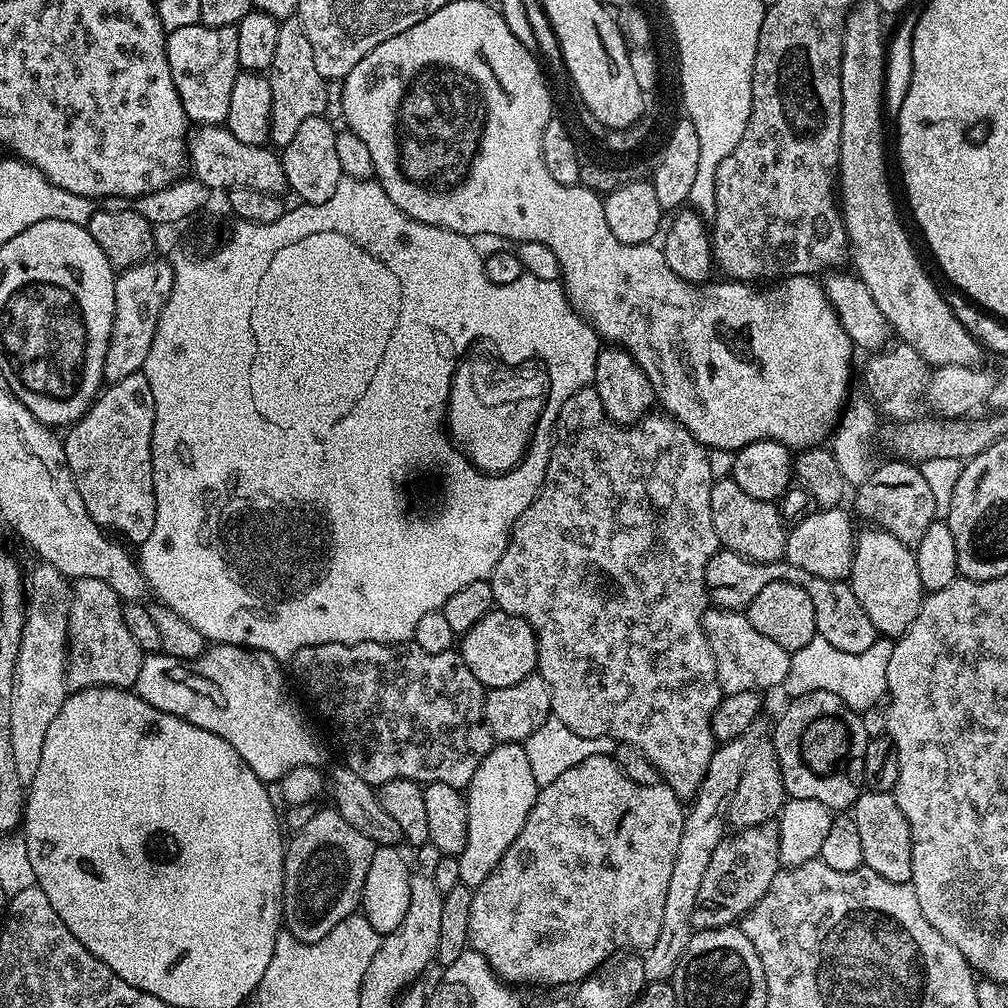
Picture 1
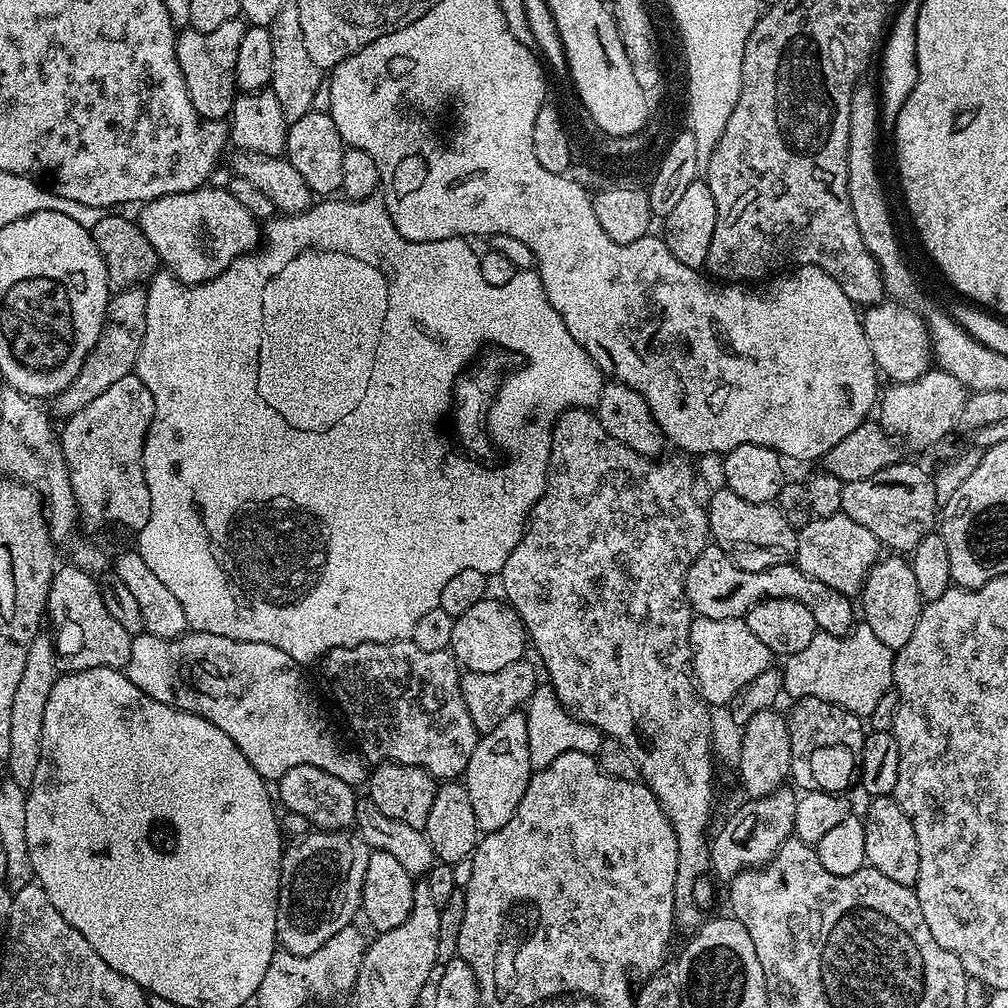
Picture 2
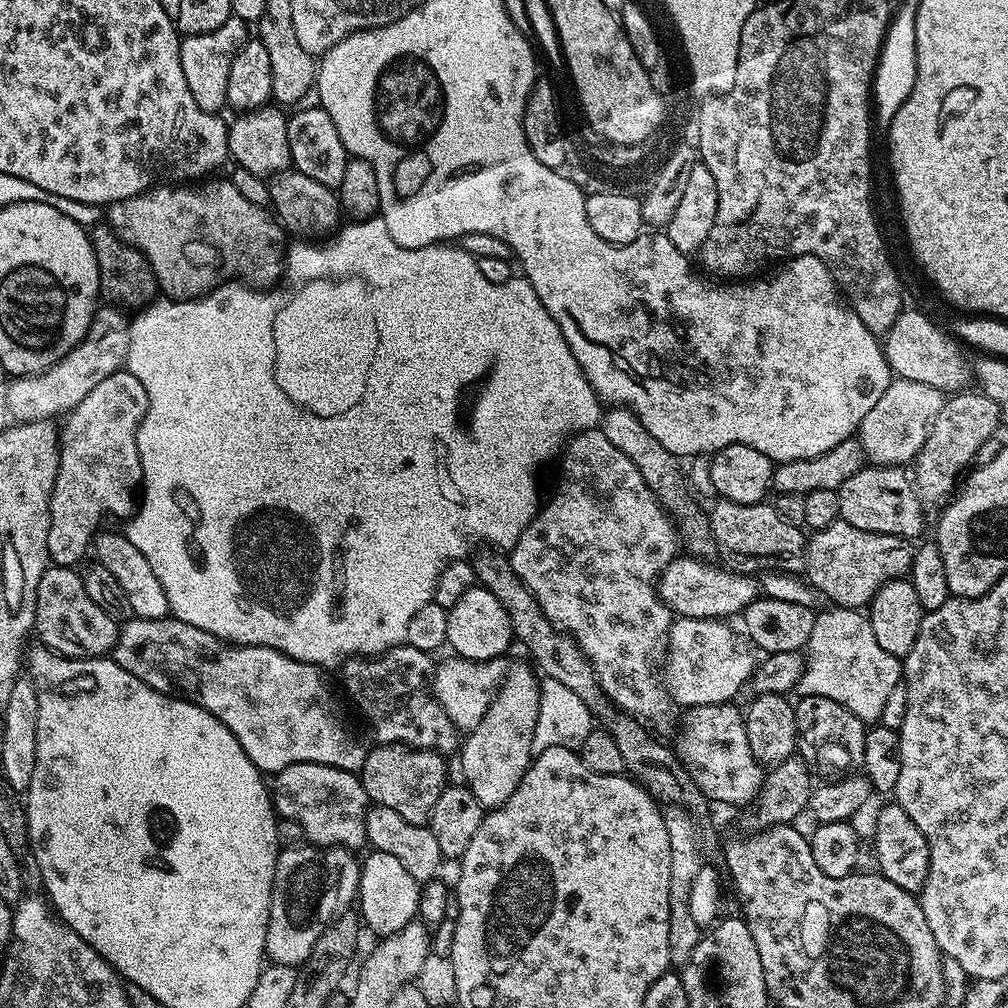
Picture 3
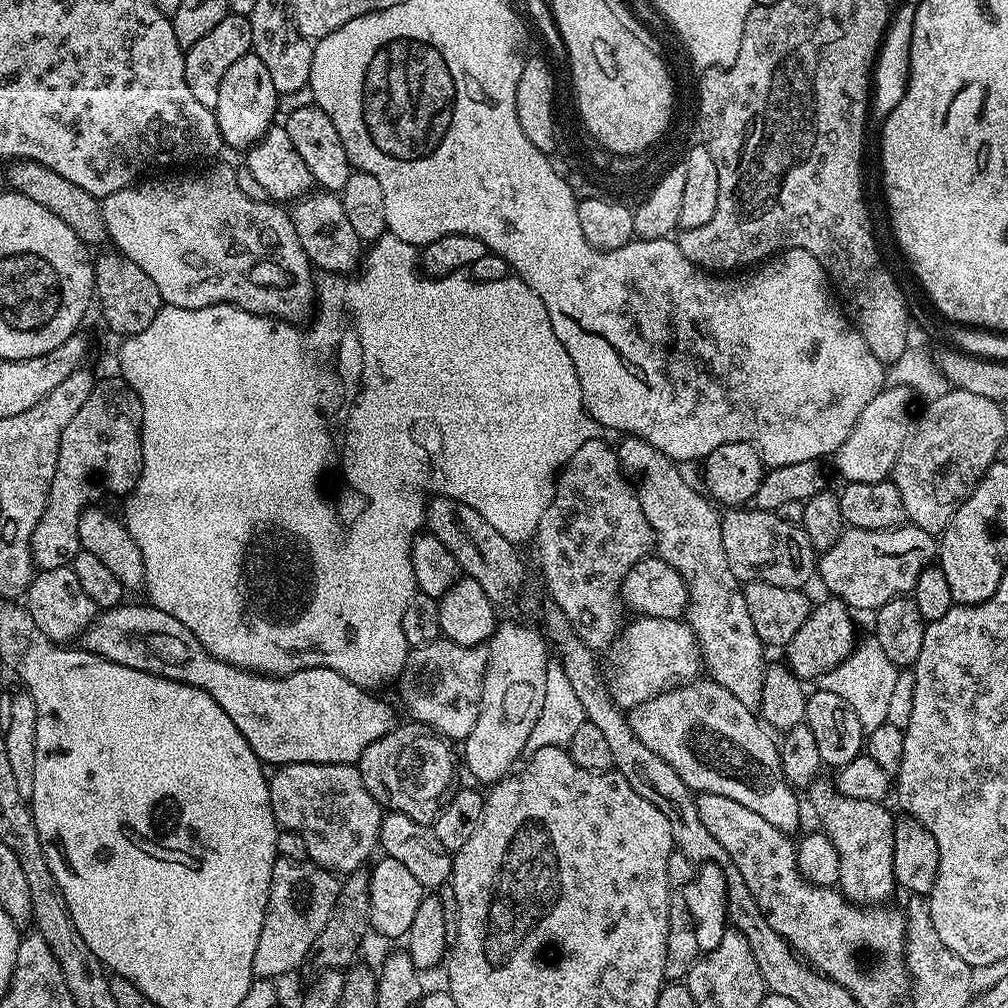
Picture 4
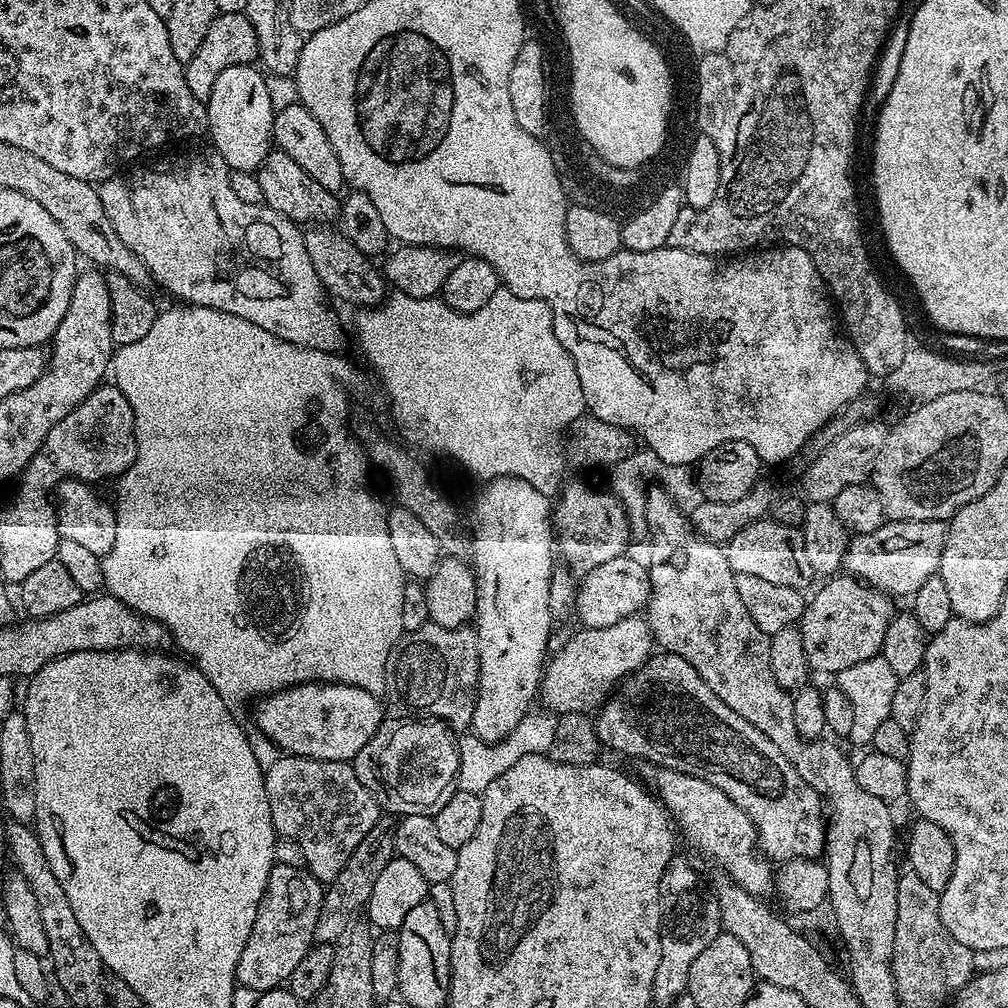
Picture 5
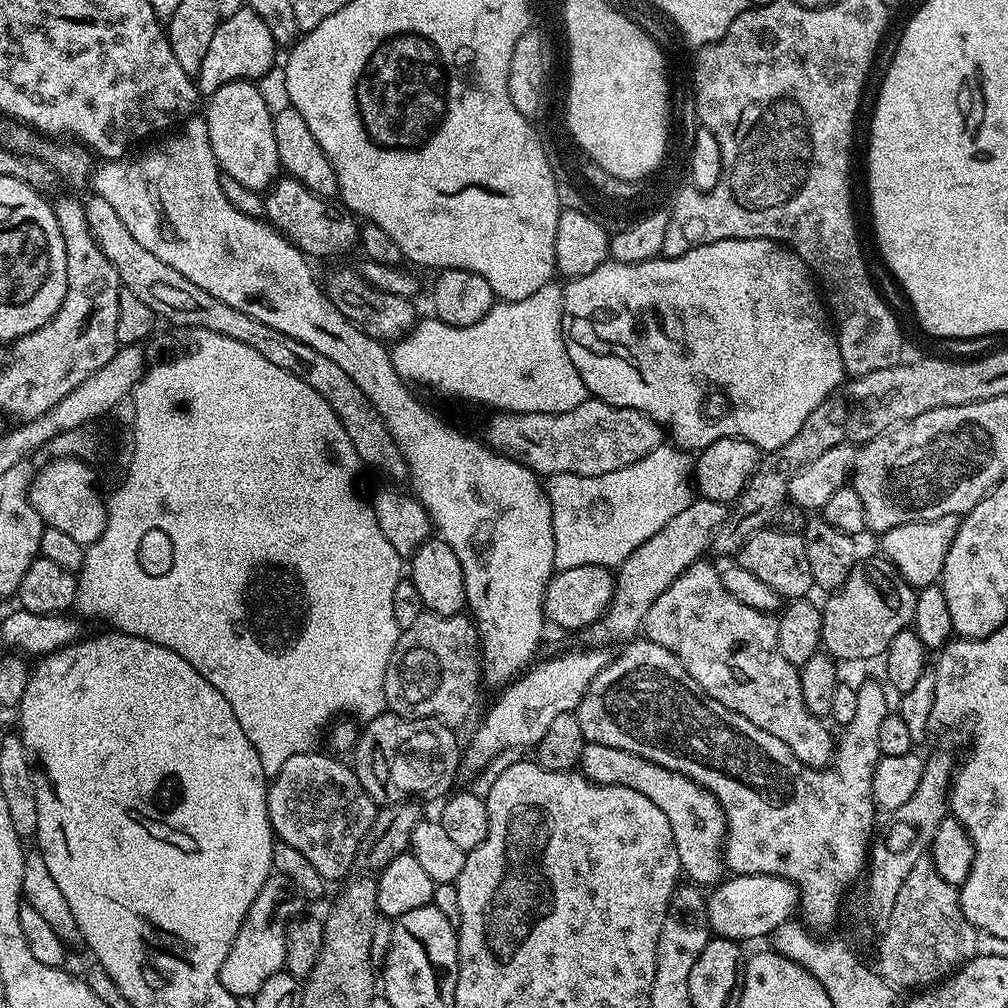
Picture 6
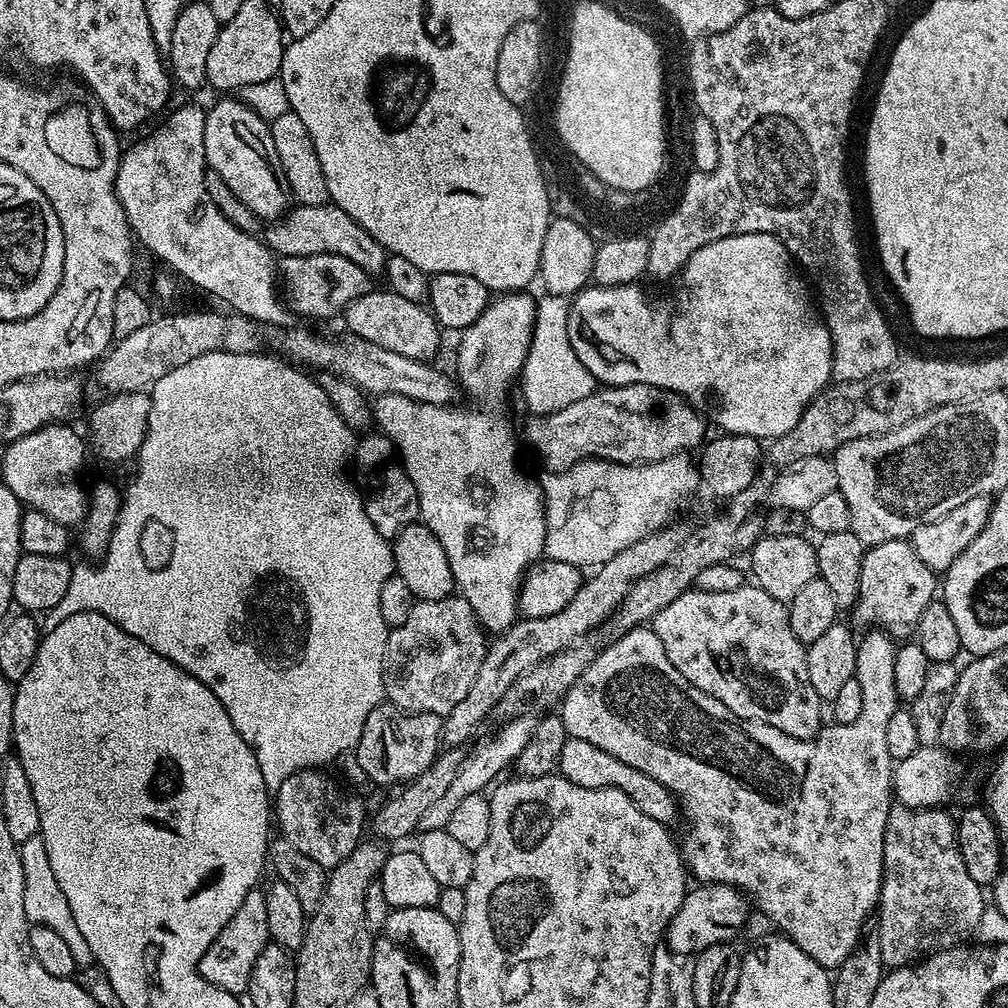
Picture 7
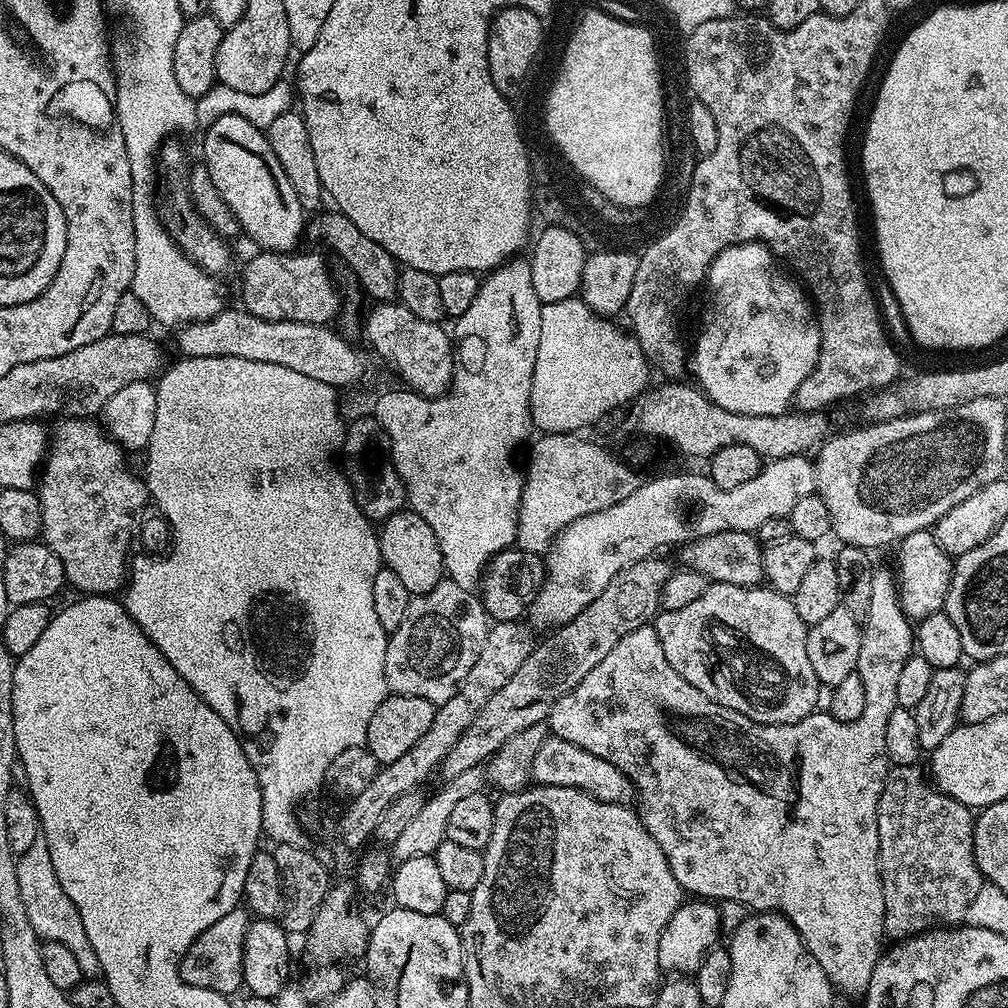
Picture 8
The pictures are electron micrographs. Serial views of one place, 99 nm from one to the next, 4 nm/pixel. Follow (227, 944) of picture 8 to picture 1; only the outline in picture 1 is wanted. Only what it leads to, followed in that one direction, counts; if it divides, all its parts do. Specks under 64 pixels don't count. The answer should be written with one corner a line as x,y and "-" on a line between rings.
321,807
310,818
307,826
295,833
287,841
284,850
284,918
283,927
294,938
302,942
318,942
318,938
326,938
338,922
353,915
357,911
362,894
362,886
366,882
366,870
370,870
370,858
374,847
370,838
362,834
362,830
354,830
346,818
336,811
335,807

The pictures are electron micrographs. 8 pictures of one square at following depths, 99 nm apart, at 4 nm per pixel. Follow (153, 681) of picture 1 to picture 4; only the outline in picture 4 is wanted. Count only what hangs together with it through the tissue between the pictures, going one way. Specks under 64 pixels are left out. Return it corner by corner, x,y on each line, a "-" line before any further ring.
121,602
115,608
105,608
92,621
92,625
79,637
78,644
83,651
92,652
95,656
106,658
110,662
118,662
118,666
130,666
130,670
142,670
146,674
154,674
162,678
170,678
177,680
183,684
198,686
202,690
206,690
206,694
210,694
210,698
214,698
214,702
218,702
218,706
222,706
222,710
226,710
226,714
230,714
230,722
234,722
234,726
238,726
238,730
242,734
242,738
246,738
246,742
250,746
250,750
254,750
254,754
260,761
268,766
283,766
286,764
351,764
355,765
362,758
362,754
366,750
366,746
370,746
370,742
378,742
378,738
382,738
387,732
391,732
394,727
392,721
392,708
384,700
379,700
379,695
373,694
367,688
359,688
354,682
350,682
346,678
342,678
342,674
338,674
334,670
326,670
325,668
303,668
297,672
291,672
289,676
269,676
262,672
251,672
249,668
239,668
233,664
222,662
218,658
214,658
202,646
202,642
198,642
198,638
194,638
194,634
190,634
190,630
186,630
186,626
182,626
182,622
178,622
178,618
174,618
170,614
166,614
166,610
158,610
147,602
141,604
128,604
129,602

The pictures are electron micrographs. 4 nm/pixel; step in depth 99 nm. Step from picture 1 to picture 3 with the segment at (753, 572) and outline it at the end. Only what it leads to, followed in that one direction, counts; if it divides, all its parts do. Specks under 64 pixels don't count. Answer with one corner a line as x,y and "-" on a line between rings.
691,554
677,555
664,568
658,581
658,591
664,604
677,617
702,618
703,620
718,620
732,618
735,614
743,613
750,602
759,596
779,598
781,602
798,602
798,606
815,609
818,593
807,579
790,572
762,572
759,574
745,574
733,572
719,563
713,564
707,559

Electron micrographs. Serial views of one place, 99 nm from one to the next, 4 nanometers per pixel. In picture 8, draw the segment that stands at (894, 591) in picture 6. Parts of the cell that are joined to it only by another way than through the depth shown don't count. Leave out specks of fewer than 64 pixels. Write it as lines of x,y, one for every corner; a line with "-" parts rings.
927,528
918,530
905,540
899,541
896,550
896,587
900,594
900,605
908,619
918,622
927,616
943,613
948,603
954,560
946,550
942,550
936,540
935,531

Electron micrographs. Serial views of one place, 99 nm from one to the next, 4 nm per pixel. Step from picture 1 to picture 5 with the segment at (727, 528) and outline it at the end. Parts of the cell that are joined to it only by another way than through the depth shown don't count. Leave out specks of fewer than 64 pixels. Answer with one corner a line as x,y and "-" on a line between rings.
771,518
756,520
728,540
724,553
736,574
755,574
766,582
801,590
813,587
814,573
806,559
806,546
799,528
791,528

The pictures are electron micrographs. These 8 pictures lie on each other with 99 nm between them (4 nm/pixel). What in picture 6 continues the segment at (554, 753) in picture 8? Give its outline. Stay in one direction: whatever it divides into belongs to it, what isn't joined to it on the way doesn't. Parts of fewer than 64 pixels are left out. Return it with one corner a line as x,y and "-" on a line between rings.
585,743
578,765
580,775
590,782
610,786
626,786
630,790
638,790
638,794
650,798
666,818
670,818
670,831
674,834
674,846
678,846
678,858
683,875
697,886
715,886
725,879
724,838
728,830
728,822
724,819
722,806
698,782
678,774
674,770
666,770
638,754
630,754
630,750
618,750
614,746

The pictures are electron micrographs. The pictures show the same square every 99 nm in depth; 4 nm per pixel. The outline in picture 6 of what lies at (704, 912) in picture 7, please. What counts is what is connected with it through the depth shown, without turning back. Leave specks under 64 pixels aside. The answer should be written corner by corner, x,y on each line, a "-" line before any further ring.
729,875
707,893
708,927
721,940
756,940
767,937
779,923
797,915
800,894
785,876

